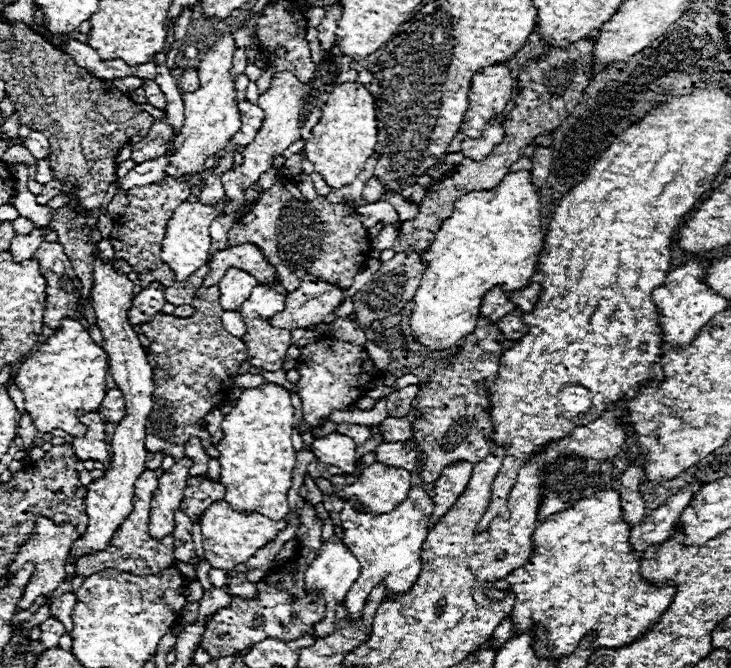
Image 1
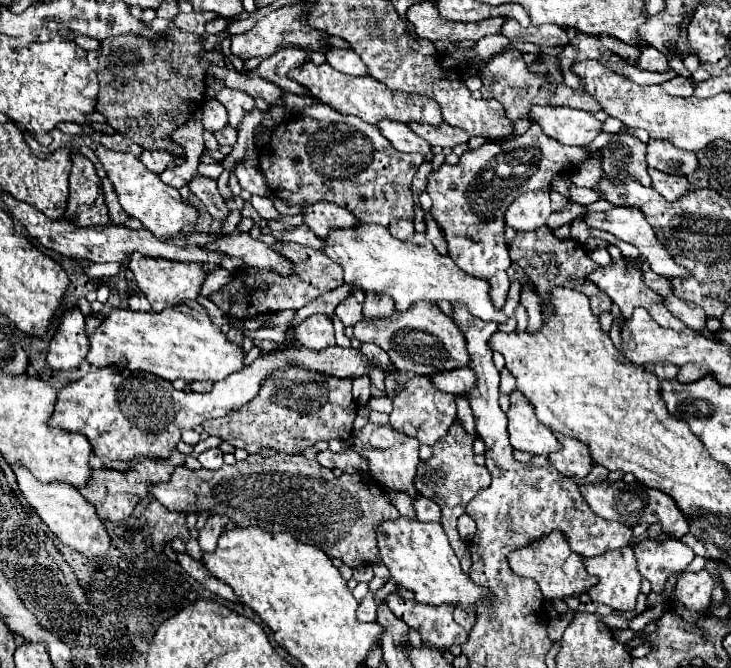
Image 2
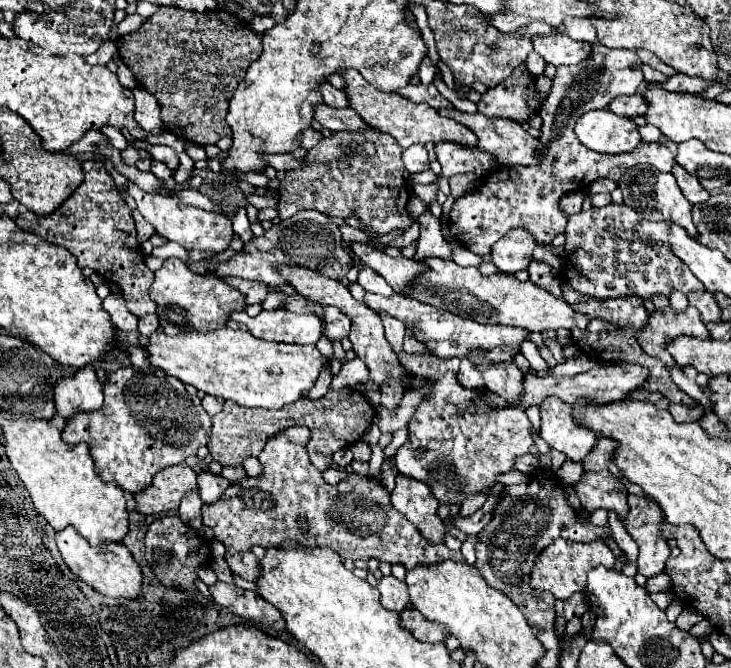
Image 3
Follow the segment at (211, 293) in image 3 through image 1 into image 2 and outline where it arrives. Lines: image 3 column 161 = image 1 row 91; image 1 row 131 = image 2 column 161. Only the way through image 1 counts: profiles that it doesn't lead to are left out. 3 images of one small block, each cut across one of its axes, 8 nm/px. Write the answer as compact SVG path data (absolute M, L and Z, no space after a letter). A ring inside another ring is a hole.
M132 254L128 268L134 272L134 280L138 282L140 290L152 304L154 312L162 312L164 308L174 308L184 304L186 300L196 300L200 288L206 280L206 272L202 266L192 262L166 262L162 258L142 258L140 254Z

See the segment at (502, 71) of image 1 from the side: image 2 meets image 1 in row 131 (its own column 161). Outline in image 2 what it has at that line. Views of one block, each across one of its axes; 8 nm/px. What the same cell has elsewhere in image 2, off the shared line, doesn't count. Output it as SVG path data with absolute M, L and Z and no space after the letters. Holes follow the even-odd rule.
M174 450L170 458L160 460L160 458L138 458L132 462L128 472L118 472L118 470L94 470L94 478L80 490L80 494L96 506L96 512L102 520L112 520L120 522L132 514L136 504L148 496L148 488L158 484L158 482L170 482L174 466L184 464L184 454Z

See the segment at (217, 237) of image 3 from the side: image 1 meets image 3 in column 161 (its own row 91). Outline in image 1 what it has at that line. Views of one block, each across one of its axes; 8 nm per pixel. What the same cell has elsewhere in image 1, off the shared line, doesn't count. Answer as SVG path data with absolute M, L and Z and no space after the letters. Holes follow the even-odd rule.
M224 34L200 60L198 64L198 80L200 86L196 92L182 94L184 102L184 124L180 134L172 138L172 146L176 148L174 154L168 156L168 168L166 174L172 178L184 178L188 174L200 174L204 172L204 160L218 150L226 148L232 136L240 128L240 112L234 102L234 80L230 78L232 68L232 56L234 56L234 40L232 34Z

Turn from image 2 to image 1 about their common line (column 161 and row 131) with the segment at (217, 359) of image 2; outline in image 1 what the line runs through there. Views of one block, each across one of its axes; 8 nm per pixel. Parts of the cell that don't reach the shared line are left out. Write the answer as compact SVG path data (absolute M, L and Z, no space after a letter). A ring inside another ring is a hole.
M346 82L330 92L328 102L322 108L320 120L312 128L310 140L306 140L304 156L308 162L312 162L314 170L322 174L326 184L338 190L342 186L352 184L352 180L364 168L366 160L374 154L376 136L378 130L372 94L362 84Z

